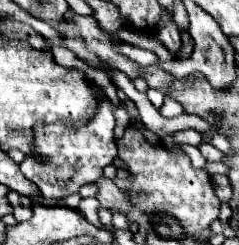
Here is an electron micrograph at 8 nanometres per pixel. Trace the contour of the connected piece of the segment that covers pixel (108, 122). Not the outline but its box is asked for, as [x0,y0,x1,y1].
[19,97,117,199]

